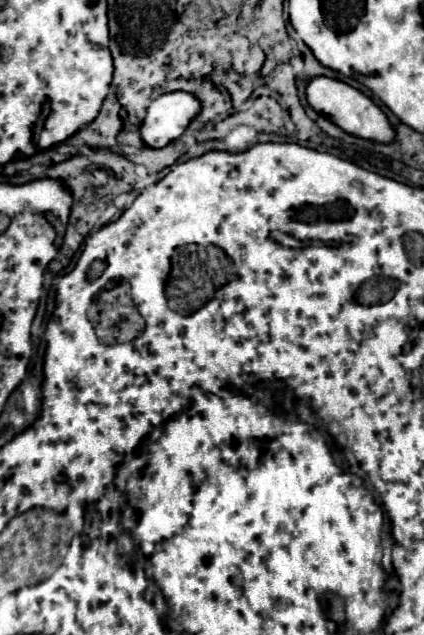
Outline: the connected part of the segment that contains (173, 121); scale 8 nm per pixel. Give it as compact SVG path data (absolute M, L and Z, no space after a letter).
M169 92L159 96L149 106L141 124L143 142L151 148L165 148L187 130L199 112L201 102L189 92Z

